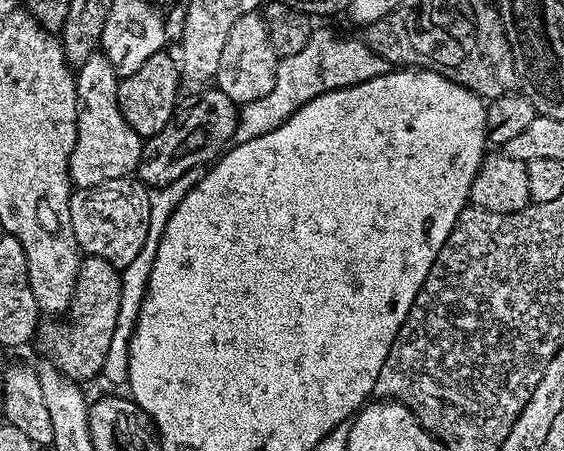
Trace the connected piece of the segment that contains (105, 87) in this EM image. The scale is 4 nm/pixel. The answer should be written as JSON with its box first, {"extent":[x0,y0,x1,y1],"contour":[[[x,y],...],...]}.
{"extent":[68,52,142,190],"contour":[[[97,52],[86,60],[86,64],[76,71],[76,143],[70,152],[68,178],[73,187],[85,190],[102,184],[106,180],[127,178],[133,173],[140,159],[142,139],[126,124],[118,108],[118,88],[120,79],[103,52]]]}

